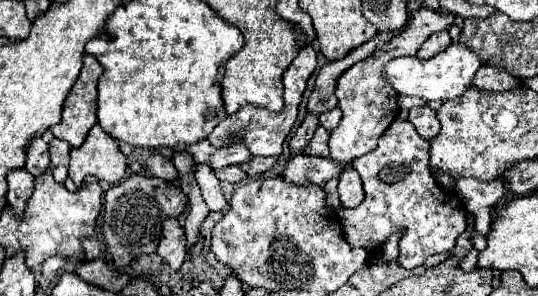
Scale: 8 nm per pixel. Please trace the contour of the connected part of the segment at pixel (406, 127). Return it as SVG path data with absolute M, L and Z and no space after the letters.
M393 121L379 137L375 151L351 161L351 167L363 181L365 201L349 211L341 211L343 233L353 247L379 247L387 237L401 227L407 229L399 241L399 263L405 269L415 269L425 263L429 255L451 251L455 239L465 231L465 209L456 194L440 187L429 169L429 143L415 131L409 121Z

